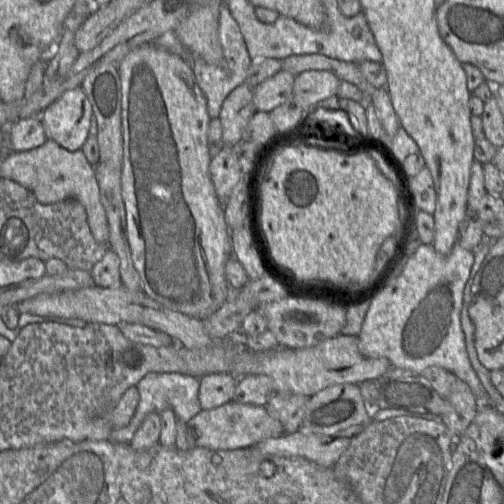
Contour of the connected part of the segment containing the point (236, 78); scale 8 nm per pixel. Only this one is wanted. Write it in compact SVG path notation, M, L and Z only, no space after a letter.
M224 3L220 8L218 31L223 50L221 62L217 65L208 64L202 58L195 58L189 62L192 66L196 82L206 98L207 111L211 119L219 117L224 100L237 86L245 82L247 73L252 65L239 25Z

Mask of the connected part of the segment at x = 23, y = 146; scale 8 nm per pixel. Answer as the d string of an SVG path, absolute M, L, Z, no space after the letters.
M39 115L19 119L8 125L6 152L18 152L36 148L47 140Z

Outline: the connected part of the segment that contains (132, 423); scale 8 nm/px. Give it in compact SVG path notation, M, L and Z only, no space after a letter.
M149 372L141 378L137 388L139 391L139 402L135 413L126 426L112 430L109 440L113 442L129 444L144 417L150 412L159 414L161 411L170 408L175 413L176 419L187 423L202 410L198 399L199 378L197 377L177 372Z

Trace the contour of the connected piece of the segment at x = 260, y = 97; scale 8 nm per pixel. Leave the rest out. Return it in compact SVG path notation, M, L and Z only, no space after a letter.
M280 70L254 88L253 103L256 111L270 113L293 95L295 77L288 71Z

